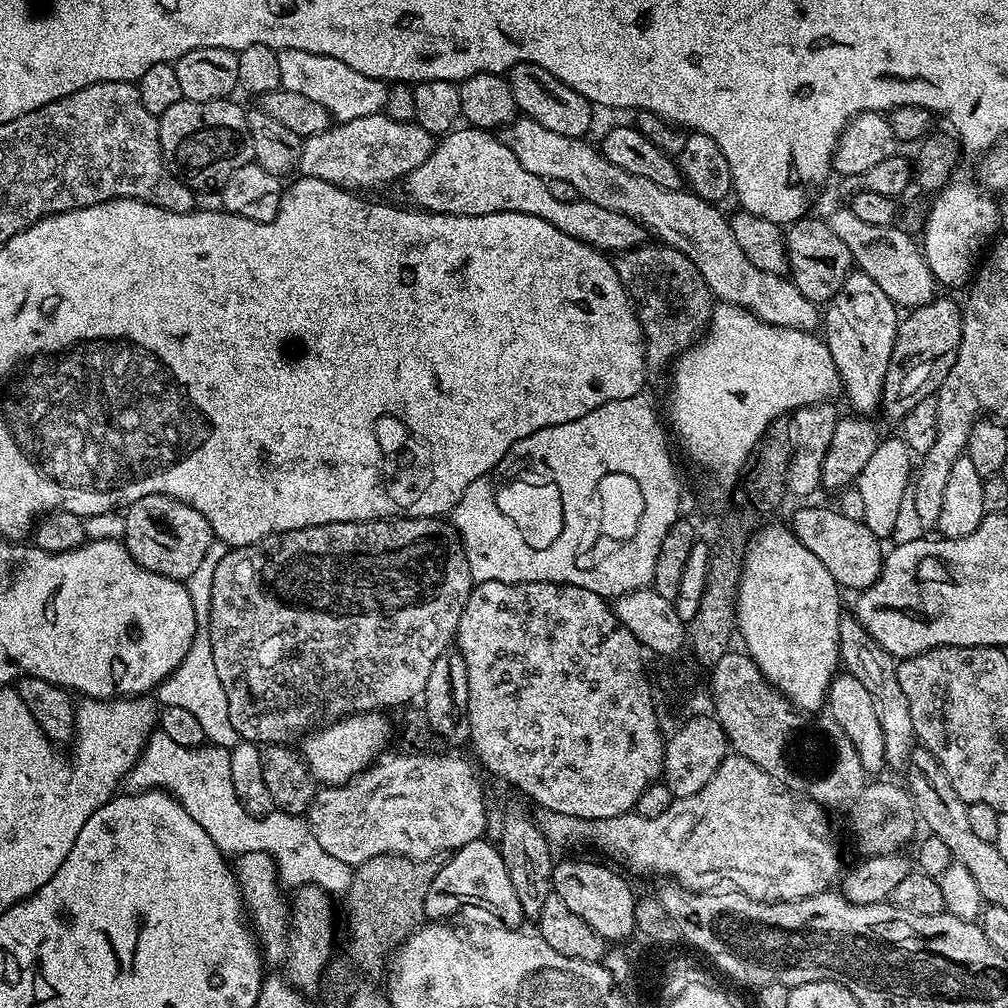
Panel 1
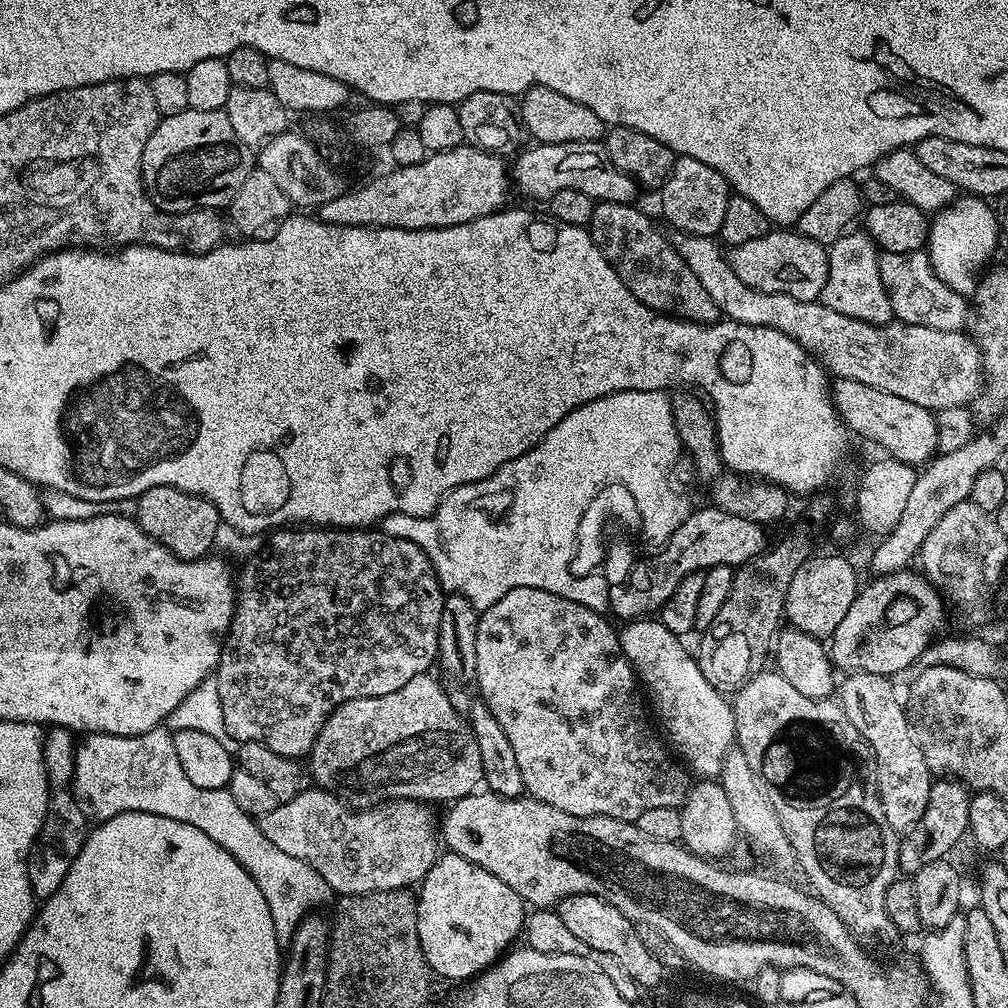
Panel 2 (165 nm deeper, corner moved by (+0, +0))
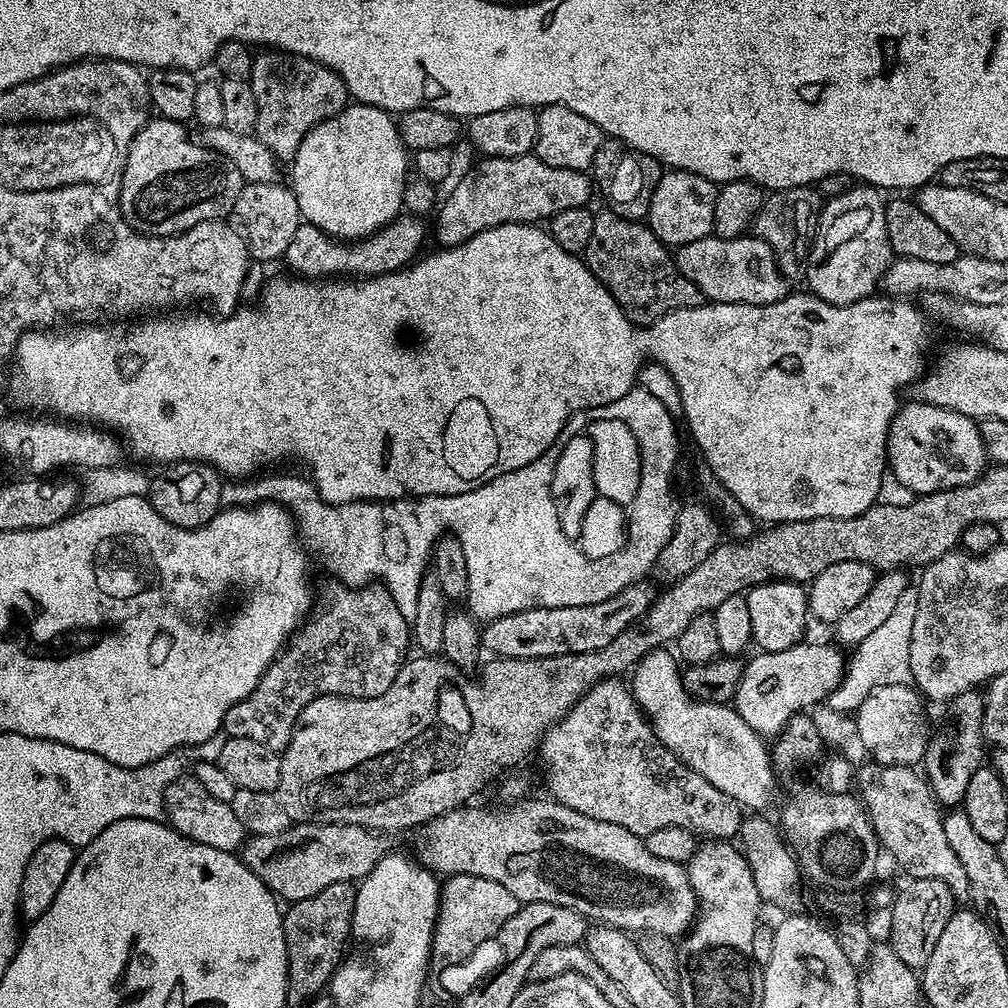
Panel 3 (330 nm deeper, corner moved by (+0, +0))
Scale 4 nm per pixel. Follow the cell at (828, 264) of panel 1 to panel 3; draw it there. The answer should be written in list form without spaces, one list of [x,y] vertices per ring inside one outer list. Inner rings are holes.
[[[715,234],[675,249],[676,268],[702,290],[705,301],[717,304],[769,304],[789,295],[789,281],[780,273],[776,256],[754,234],[722,238]]]

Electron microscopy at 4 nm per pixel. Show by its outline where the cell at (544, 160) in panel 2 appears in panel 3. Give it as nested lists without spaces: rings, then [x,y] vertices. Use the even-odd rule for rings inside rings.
[[[534,154],[514,158],[485,156],[477,161],[449,190],[448,197],[443,197],[435,213],[437,245],[455,248],[474,238],[474,234],[503,224],[547,222],[562,210],[585,207],[592,192],[594,196],[594,181],[587,171],[546,166]]]

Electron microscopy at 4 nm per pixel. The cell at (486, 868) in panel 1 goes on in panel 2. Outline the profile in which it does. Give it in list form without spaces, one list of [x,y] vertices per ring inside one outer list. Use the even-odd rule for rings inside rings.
[[[453,852],[441,855],[418,885],[416,921],[420,945],[437,977],[445,976],[448,980],[479,977],[509,947],[508,940],[521,935],[525,919],[524,899],[514,894],[514,890],[510,890],[502,878],[496,878],[490,874],[490,870],[484,870],[482,866]]]

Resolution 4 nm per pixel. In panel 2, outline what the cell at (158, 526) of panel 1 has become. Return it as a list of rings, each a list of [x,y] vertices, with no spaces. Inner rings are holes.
[[[154,486],[135,497],[136,515],[140,529],[154,538],[166,550],[183,560],[201,560],[213,551],[215,535],[222,522],[218,510],[205,496],[195,496],[174,486]]]

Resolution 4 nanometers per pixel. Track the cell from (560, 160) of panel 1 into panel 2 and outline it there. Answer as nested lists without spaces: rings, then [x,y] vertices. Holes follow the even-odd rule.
[[[676,232],[671,241],[727,319],[782,330],[811,352],[833,377],[866,382],[866,386],[874,386],[874,390],[898,394],[898,398],[906,398],[906,402],[918,402],[918,406],[933,410],[968,406],[981,394],[986,372],[982,367],[980,349],[973,337],[964,336],[963,331],[934,330],[934,326],[899,322],[881,326],[844,316],[815,300],[762,292],[759,288],[746,286],[746,282],[734,274],[725,253],[720,253],[721,245],[713,237]]]

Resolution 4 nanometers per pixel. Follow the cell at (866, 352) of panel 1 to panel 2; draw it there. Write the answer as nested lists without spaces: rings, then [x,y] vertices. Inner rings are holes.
[[[845,231],[844,235],[836,239],[828,248],[828,277],[826,278],[826,286],[822,286],[819,303],[825,304],[827,308],[838,310],[844,316],[883,326],[893,319],[893,315],[888,291],[884,288],[880,277],[880,252],[871,236],[863,231],[860,231],[861,233],[852,231]]]

